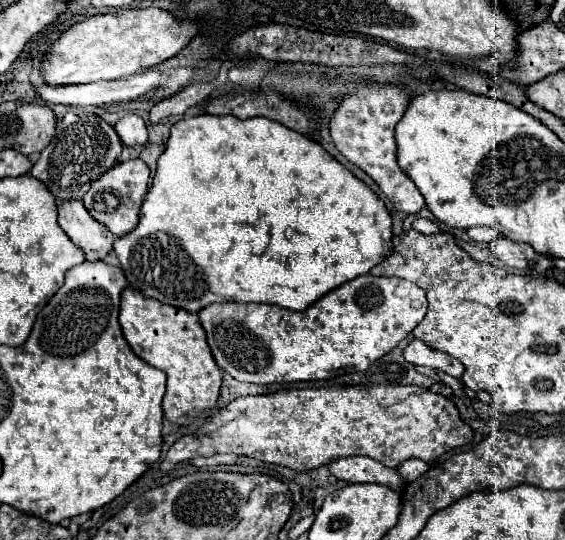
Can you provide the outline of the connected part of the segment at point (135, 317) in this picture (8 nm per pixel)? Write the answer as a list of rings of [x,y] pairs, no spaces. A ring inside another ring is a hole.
[[[127,287],[121,293],[119,323],[133,353],[151,367],[167,373],[163,415],[171,425],[189,427],[201,413],[217,405],[223,371],[219,371],[219,365],[211,359],[211,349],[207,347],[205,331],[197,319],[197,313],[159,303],[157,299],[145,297],[141,291]]]

